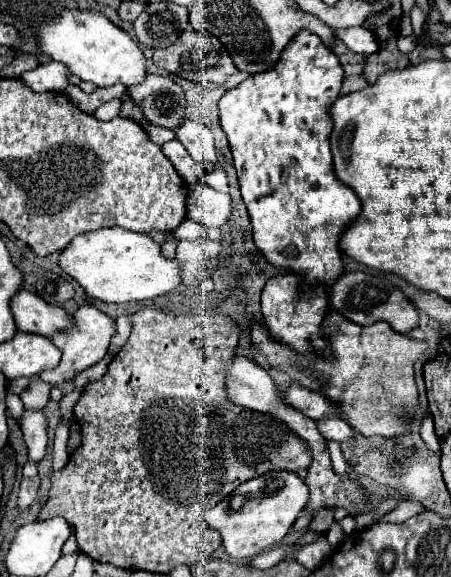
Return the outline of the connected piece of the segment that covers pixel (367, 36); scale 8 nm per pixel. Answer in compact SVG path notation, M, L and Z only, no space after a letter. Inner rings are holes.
M351 27L351 29L337 29L337 37L355 53L361 55L371 55L379 49L379 43L373 35L373 31L365 27Z

